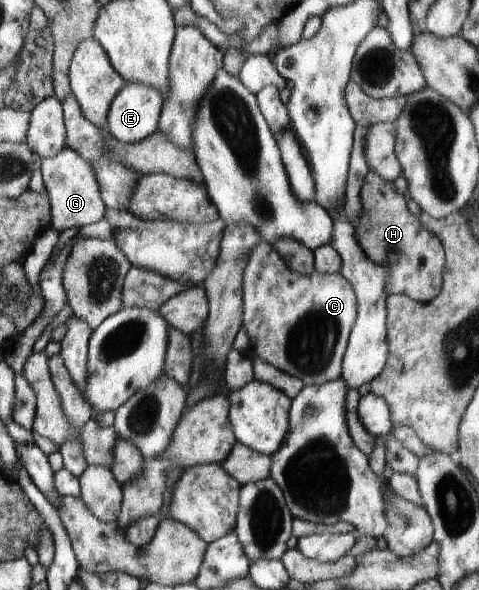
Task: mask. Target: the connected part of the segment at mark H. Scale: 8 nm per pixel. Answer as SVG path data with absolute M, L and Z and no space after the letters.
M371 170L364 179L360 191L361 217L355 225L355 237L365 257L375 265L381 266L387 274L385 293L408 295L416 302L433 301L443 288L445 252L441 240L421 225L419 217L407 209L406 194L400 194L394 182L386 181Z

